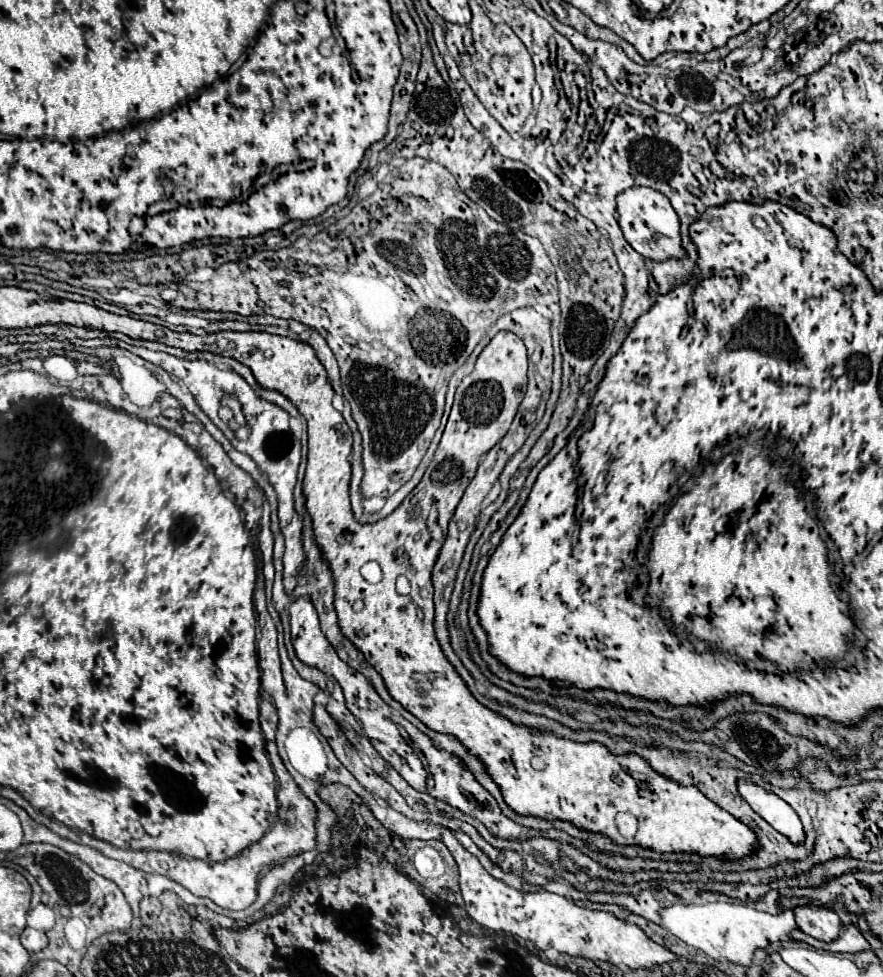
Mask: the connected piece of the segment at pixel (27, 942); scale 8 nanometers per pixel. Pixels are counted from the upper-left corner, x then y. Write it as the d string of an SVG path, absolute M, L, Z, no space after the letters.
M26 927L24 931L22 931L22 945L30 951L30 953L38 953L38 951L42 951L42 949L46 949L48 947L48 937L46 937L46 933L40 933L40 931L36 931L36 929L32 929L32 927Z

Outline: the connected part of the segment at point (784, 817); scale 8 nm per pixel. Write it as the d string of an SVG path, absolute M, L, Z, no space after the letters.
M738 779L738 793L776 831L784 833L794 843L804 839L804 829L802 829L802 823L796 815L796 811L786 801L782 801L776 793L764 789L758 783L746 781L746 779Z

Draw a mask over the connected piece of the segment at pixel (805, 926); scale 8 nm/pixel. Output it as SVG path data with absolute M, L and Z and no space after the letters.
M818 905L794 907L796 925L818 941L834 941L842 931L842 921L834 909Z

